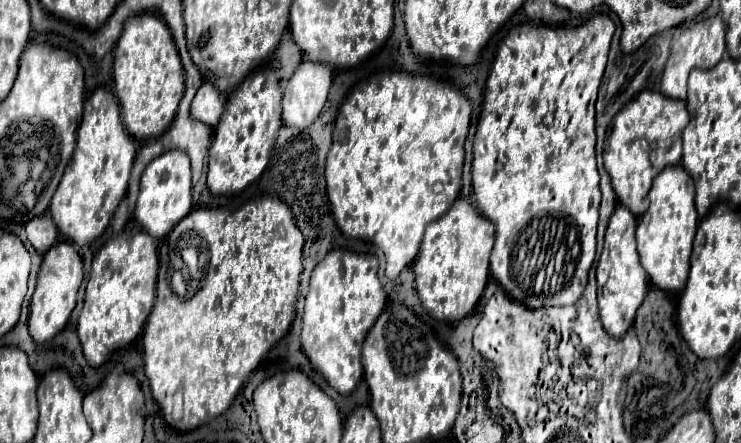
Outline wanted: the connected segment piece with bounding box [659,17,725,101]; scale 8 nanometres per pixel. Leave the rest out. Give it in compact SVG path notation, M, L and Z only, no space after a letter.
M711 17L705 21L699 21L691 27L687 27L675 41L673 41L673 49L669 55L669 61L665 65L663 77L661 77L661 87L659 91L665 97L671 99L687 99L687 77L691 73L691 69L711 69L715 67L715 63L719 63L719 59L723 59L725 55L725 27L721 17Z

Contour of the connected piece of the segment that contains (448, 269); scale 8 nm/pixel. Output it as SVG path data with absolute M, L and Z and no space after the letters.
M457 199L445 215L425 229L421 251L413 261L413 273L417 297L433 319L457 323L475 309L489 279L489 255L493 241L493 223L485 219L467 199Z

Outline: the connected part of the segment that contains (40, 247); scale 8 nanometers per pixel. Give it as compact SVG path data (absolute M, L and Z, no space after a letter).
M41 215L37 219L31 219L27 225L27 239L37 249L37 253L45 255L51 245L57 241L57 227L49 215Z

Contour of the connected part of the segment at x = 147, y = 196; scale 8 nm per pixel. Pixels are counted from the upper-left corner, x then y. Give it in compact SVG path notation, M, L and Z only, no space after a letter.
M167 151L153 159L141 175L141 189L135 209L135 219L143 231L151 237L161 239L167 237L173 227L191 213L191 165L185 151Z

